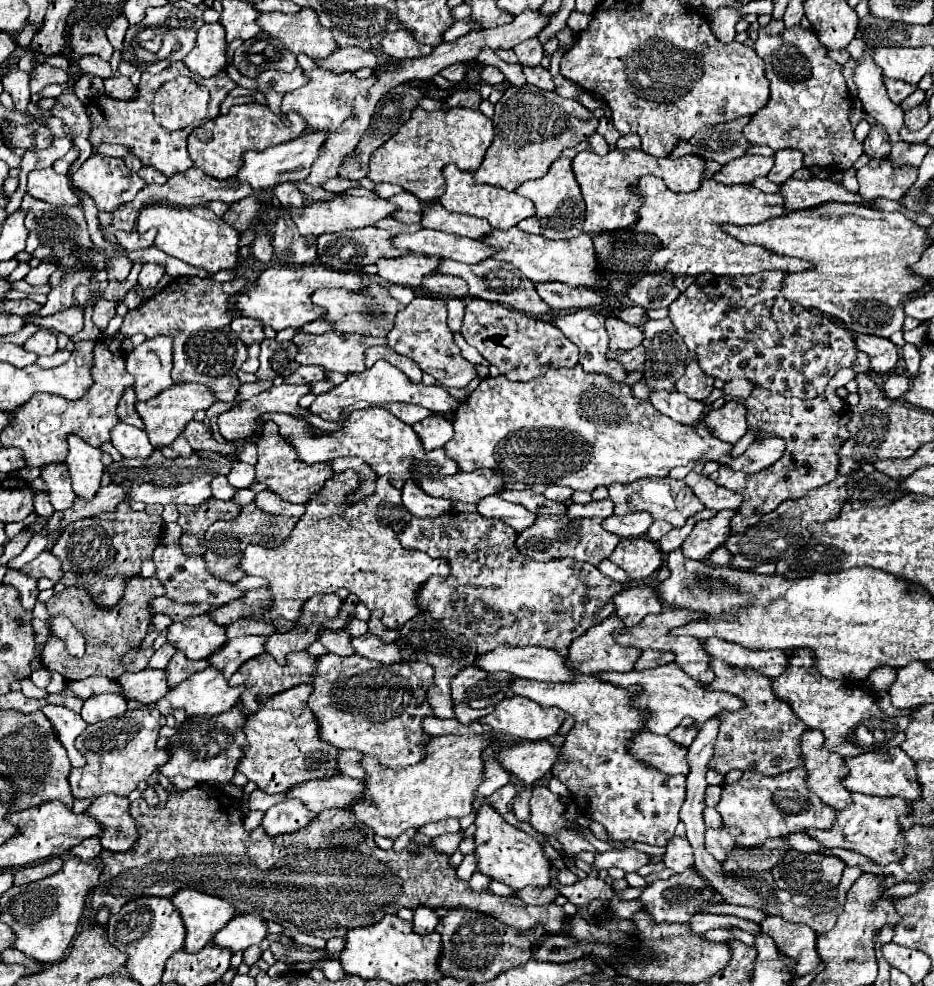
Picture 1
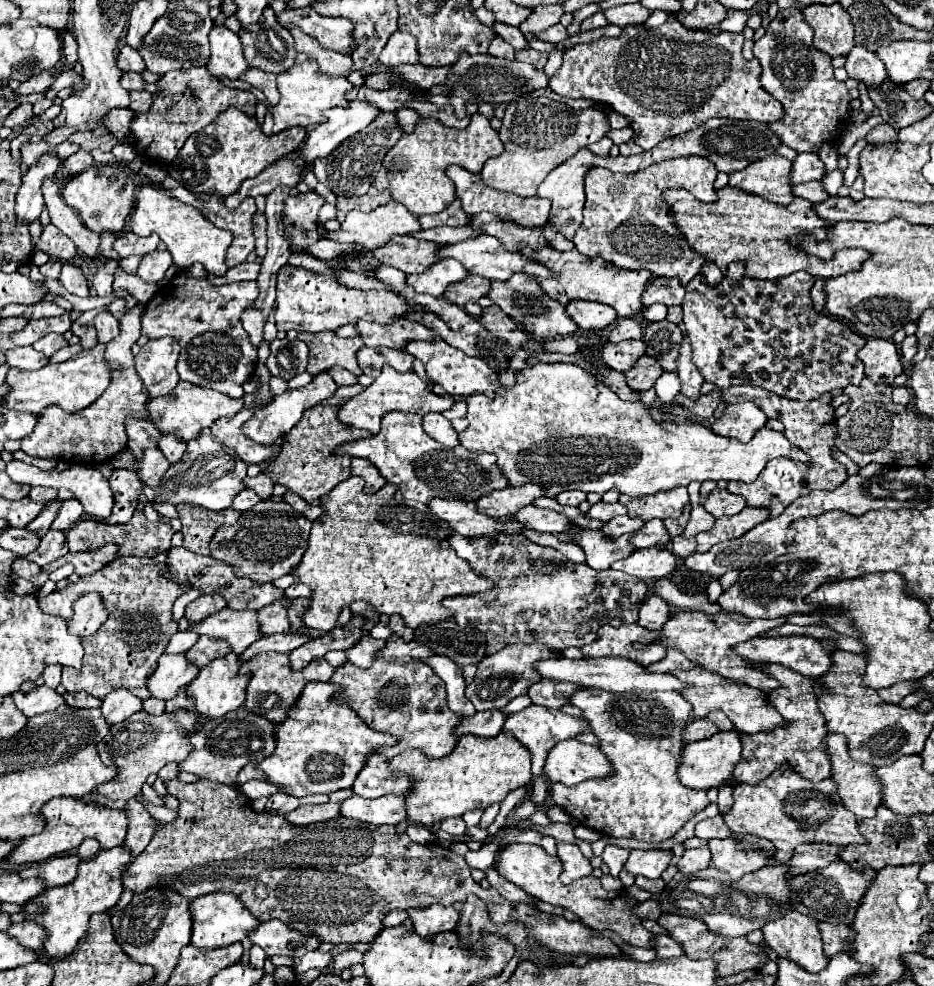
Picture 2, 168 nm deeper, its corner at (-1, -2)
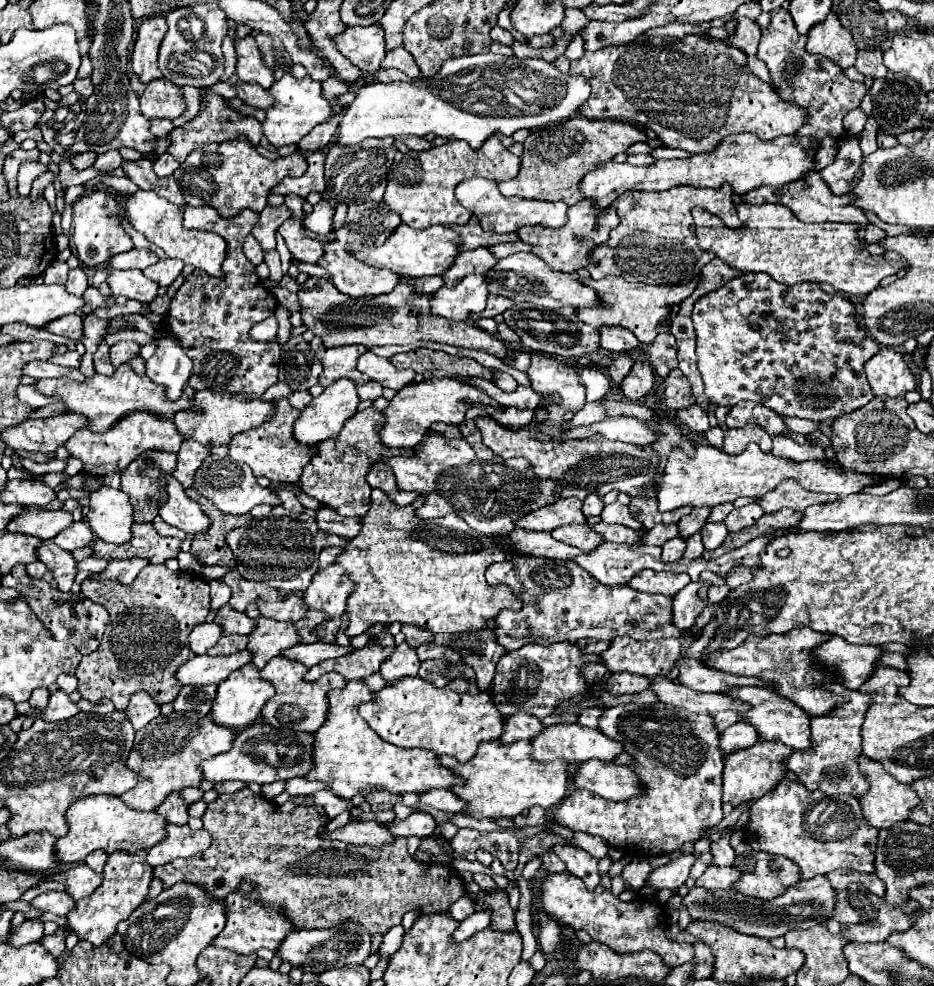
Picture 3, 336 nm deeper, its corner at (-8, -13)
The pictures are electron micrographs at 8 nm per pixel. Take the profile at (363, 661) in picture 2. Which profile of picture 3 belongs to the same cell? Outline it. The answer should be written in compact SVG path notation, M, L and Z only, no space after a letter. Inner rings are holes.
M403 642L395 648L393 656L389 656L389 660L385 660L385 664L381 664L379 674L383 676L383 680L393 682L403 676L415 676L417 670L419 670L417 654L407 642Z

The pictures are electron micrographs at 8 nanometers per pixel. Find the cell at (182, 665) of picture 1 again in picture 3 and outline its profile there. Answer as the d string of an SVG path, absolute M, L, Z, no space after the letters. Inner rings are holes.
M221 636L221 640L209 648L209 656L231 656L231 652L243 652L247 646L247 636Z

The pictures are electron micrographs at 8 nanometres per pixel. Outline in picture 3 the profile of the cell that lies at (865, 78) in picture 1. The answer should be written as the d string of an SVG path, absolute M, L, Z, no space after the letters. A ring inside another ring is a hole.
M859 50L859 52L857 52L855 68L857 68L863 76L871 76L871 78L885 78L885 76L887 76L887 68L885 68L885 64L883 64L883 54L881 54L881 52Z

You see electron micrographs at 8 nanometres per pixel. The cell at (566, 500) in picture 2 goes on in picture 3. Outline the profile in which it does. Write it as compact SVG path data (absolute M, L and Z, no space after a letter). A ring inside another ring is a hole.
M589 494L583 502L583 514L589 518L589 516L599 516L601 510L603 510L603 500L597 496L597 494Z

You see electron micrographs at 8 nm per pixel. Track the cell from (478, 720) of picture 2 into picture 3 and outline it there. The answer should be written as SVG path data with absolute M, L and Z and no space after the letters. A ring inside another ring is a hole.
M517 712L509 718L505 718L505 728L503 728L503 734L499 736L499 742L511 744L517 740L529 740L529 738L533 738L533 734L537 736L541 730L543 730L543 724L537 718Z

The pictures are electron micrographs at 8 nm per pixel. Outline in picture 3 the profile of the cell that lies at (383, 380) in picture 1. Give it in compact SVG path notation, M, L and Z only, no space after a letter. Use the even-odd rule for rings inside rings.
M441 378L441 380L423 380L423 382L411 382L405 388L401 388L389 406L383 410L385 422L377 426L377 434L381 442L389 448L415 448L425 430L433 422L443 422L443 424L455 424L459 426L465 420L467 404L469 402L483 402L483 404L493 404L497 406L483 390L463 384L457 378Z

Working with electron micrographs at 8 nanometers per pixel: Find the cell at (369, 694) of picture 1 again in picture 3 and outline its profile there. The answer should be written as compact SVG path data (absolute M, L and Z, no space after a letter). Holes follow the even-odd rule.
M405 676L373 692L373 700L361 704L359 714L389 744L427 748L437 756L455 756L459 762L471 760L481 742L497 740L503 732L503 716L493 706L489 692L481 692L467 680L453 680L443 688L435 688L419 676Z

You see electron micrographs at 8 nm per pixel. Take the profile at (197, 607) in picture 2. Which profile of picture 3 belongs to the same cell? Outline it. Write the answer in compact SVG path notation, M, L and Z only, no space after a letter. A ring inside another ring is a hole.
M229 604L221 606L215 614L215 622L223 626L223 634L249 634L255 628L255 620L247 614L235 612Z

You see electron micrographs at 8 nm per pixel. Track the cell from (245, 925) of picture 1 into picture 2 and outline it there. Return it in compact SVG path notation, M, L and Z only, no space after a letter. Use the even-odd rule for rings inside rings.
M272 919L260 923L254 933L248 935L252 943L260 945L268 957L272 955L288 955L288 957L302 957L306 951L316 951L320 947L318 937L302 935L300 931L290 929L286 923Z

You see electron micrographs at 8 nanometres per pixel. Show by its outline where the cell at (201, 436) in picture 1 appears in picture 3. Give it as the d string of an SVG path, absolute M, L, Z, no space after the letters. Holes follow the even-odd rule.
M279 398L275 400L277 404L277 412L273 412L273 416L269 416L269 420L249 432L241 432L237 436L233 436L231 444L229 444L229 456L237 462L243 462L247 466L251 466L255 476L267 476L271 482L287 482L287 484L297 484L303 466L309 462L309 458L315 454L313 446L305 446L295 442L291 430L293 430L293 422L299 416L299 410L293 408L287 398Z

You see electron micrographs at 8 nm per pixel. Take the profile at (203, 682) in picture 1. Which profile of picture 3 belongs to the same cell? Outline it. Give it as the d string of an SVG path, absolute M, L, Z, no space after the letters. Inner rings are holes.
M245 664L245 668L237 668L235 672L229 674L229 678L225 678L217 686L217 696L211 706L211 718L213 718L213 722L217 722L225 728L245 728L257 720L263 704L273 694L275 694L273 684L265 682L253 664Z

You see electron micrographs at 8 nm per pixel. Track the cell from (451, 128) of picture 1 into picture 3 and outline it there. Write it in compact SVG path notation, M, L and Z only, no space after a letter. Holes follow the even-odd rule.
M491 136L483 142L481 148L473 150L467 142L455 140L443 146L435 146L423 152L409 152L397 154L395 164L387 176L387 190L383 202L391 208L391 212L399 214L405 224L411 228L429 228L433 224L467 224L471 212L463 208L455 198L455 186L461 180L469 178L489 178L493 182L511 180L519 172L521 160L511 154L497 136Z

